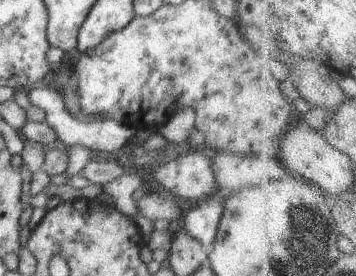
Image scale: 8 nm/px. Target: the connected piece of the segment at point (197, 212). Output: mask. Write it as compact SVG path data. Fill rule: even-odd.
M210 195L194 203L192 208L184 213L181 227L194 239L210 250L215 241L219 222L223 213L226 198Z

